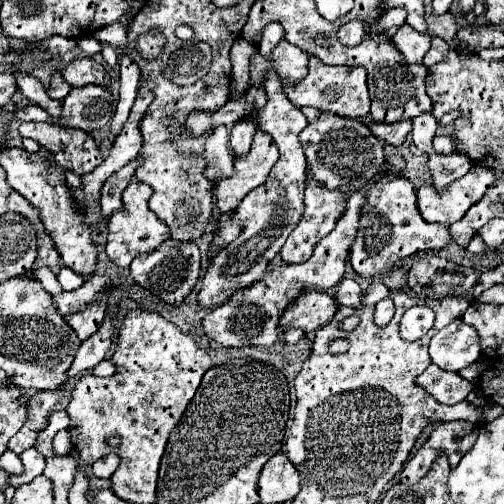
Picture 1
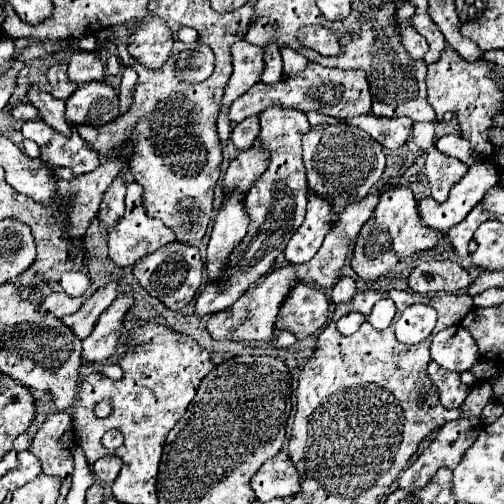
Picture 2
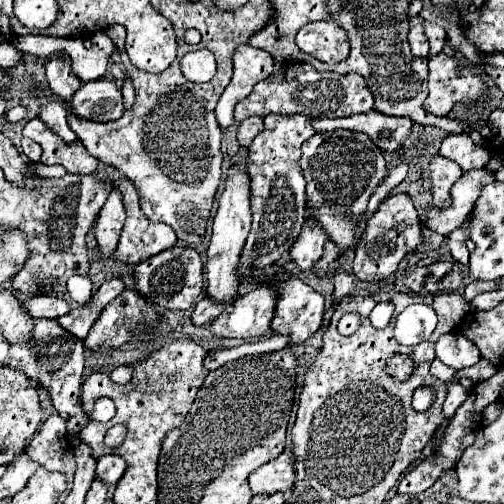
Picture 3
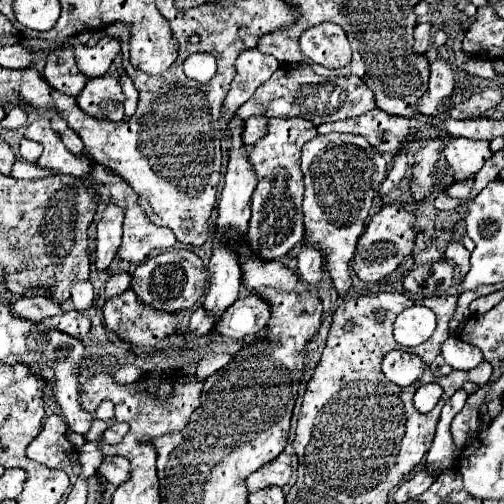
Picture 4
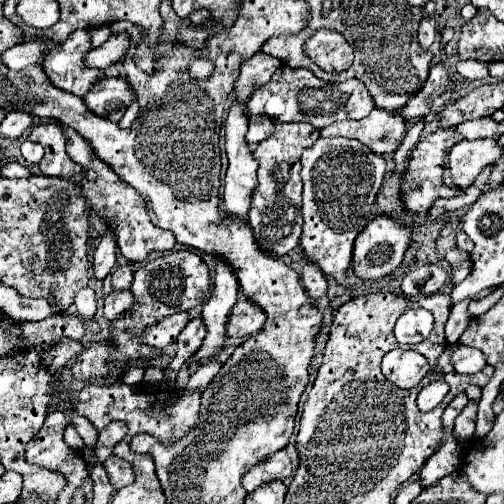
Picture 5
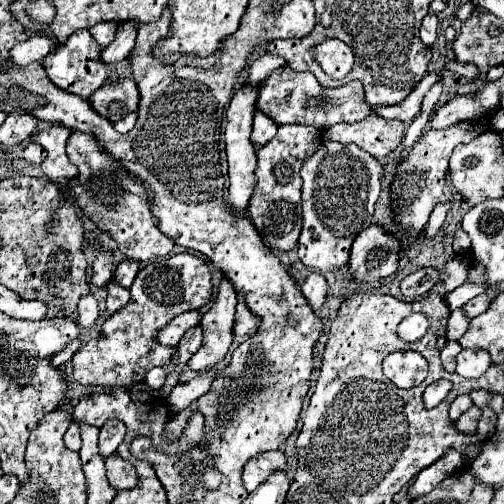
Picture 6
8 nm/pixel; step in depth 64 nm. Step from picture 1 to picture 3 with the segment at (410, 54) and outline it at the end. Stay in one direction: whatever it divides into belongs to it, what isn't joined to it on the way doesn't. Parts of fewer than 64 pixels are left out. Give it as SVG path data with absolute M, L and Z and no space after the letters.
M420 24L410 28L410 32L408 32L408 44L410 44L414 56L422 56L422 58L428 56L428 40L426 40L424 30L422 30Z

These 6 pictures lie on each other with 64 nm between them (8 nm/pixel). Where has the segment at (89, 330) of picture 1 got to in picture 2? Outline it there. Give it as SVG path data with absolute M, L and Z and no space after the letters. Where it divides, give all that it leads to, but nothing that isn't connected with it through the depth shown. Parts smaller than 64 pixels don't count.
M112 282L108 286L102 286L94 292L94 296L90 296L82 308L74 314L68 314L62 318L62 322L80 338L84 340L88 334L92 334L100 314L114 302L114 298L118 296L118 286Z

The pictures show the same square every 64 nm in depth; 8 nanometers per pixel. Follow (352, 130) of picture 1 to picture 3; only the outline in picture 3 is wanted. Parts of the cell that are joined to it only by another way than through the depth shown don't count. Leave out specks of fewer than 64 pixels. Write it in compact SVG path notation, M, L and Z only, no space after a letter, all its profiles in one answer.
M316 132L302 144L300 164L308 182L308 208L312 208L314 218L320 222L322 228L326 228L328 236L334 238L336 246L340 246L340 252L346 252L348 246L354 242L358 228L358 224L352 222L352 216L366 210L370 194L386 176L386 162L382 150L362 132Z

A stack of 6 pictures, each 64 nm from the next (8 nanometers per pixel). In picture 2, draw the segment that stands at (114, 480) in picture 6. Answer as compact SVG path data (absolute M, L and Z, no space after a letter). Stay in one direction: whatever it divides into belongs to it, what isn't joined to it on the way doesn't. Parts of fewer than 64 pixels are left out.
M104 456L92 464L92 472L98 480L112 484L122 468L122 460L118 456Z

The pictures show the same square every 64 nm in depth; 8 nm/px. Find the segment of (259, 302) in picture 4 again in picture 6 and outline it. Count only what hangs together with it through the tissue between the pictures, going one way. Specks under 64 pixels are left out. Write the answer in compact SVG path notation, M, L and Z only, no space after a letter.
M238 302L236 318L234 318L234 336L252 336L258 332L262 318L250 312L246 302Z

